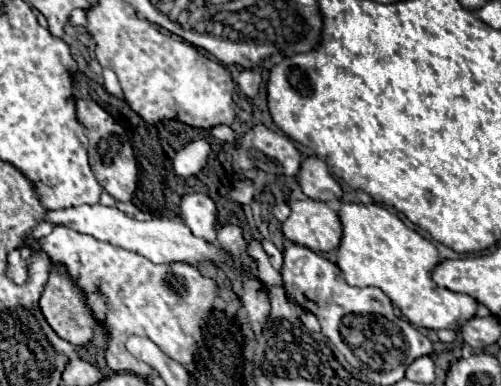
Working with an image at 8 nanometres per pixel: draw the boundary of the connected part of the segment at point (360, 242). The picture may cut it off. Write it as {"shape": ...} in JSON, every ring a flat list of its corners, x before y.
{"shape":[[342,203,338,215,344,235,340,247,336,249,336,265,340,267,348,285,380,287,402,311,402,315,416,327,434,331,460,329,460,325,476,315,478,303,472,297,448,289,436,289,436,283,432,281,432,269,440,261,436,247,420,233,406,227,398,215,374,203]]}

